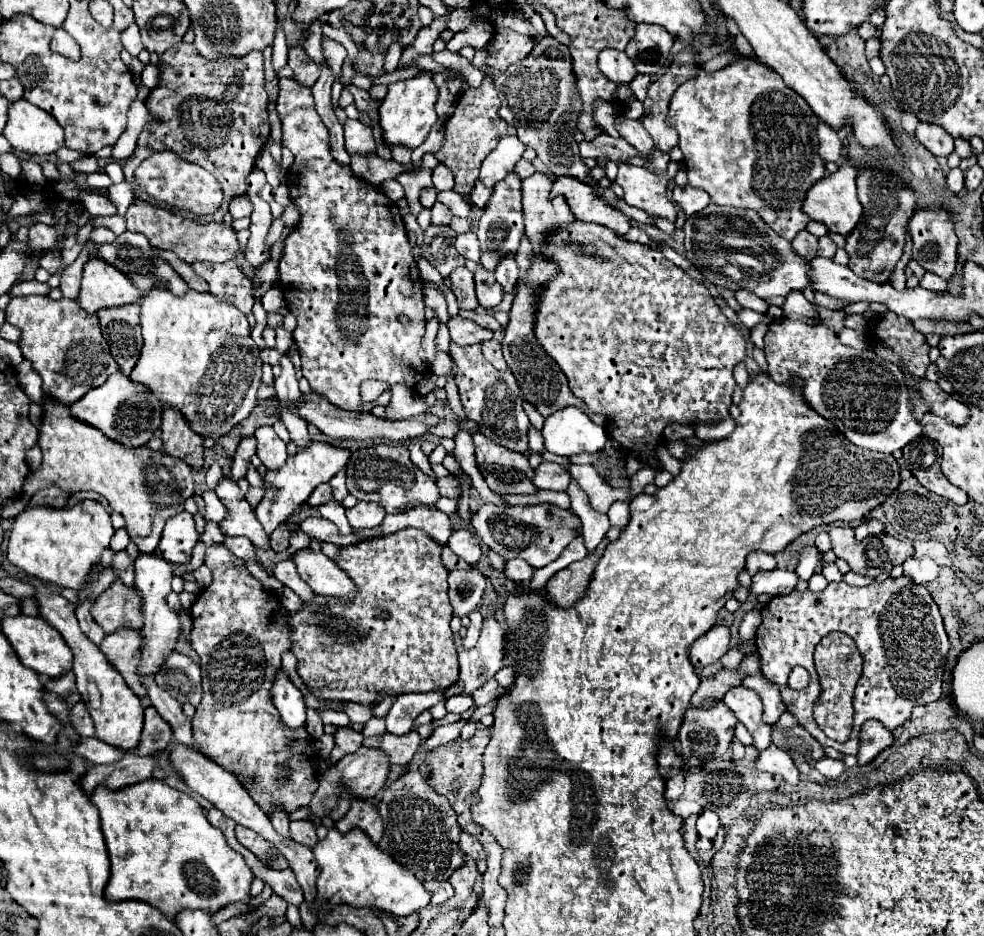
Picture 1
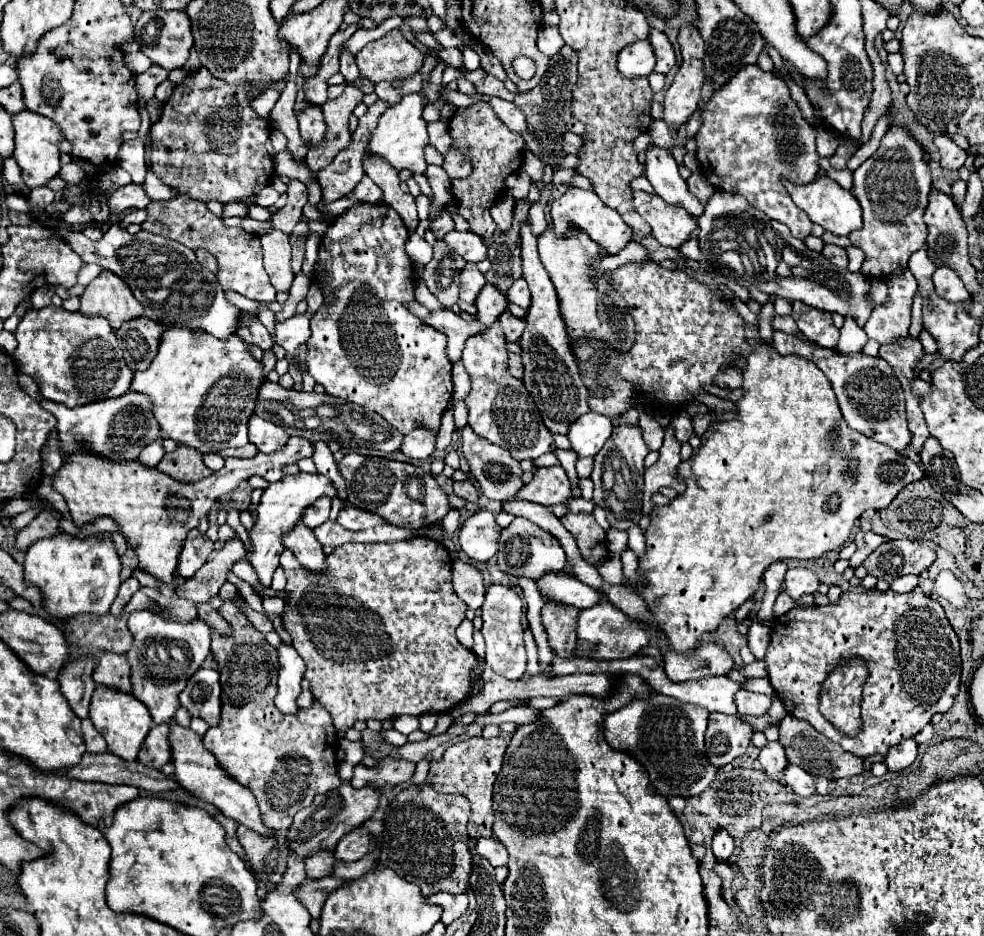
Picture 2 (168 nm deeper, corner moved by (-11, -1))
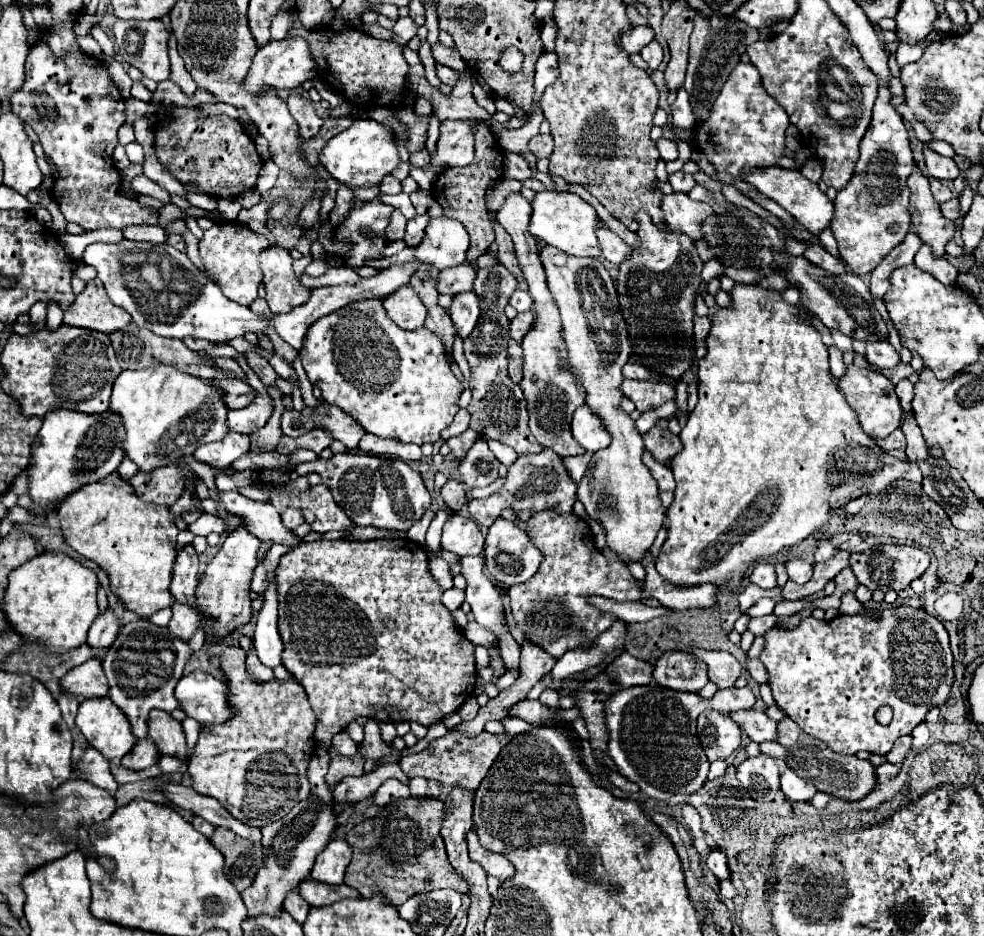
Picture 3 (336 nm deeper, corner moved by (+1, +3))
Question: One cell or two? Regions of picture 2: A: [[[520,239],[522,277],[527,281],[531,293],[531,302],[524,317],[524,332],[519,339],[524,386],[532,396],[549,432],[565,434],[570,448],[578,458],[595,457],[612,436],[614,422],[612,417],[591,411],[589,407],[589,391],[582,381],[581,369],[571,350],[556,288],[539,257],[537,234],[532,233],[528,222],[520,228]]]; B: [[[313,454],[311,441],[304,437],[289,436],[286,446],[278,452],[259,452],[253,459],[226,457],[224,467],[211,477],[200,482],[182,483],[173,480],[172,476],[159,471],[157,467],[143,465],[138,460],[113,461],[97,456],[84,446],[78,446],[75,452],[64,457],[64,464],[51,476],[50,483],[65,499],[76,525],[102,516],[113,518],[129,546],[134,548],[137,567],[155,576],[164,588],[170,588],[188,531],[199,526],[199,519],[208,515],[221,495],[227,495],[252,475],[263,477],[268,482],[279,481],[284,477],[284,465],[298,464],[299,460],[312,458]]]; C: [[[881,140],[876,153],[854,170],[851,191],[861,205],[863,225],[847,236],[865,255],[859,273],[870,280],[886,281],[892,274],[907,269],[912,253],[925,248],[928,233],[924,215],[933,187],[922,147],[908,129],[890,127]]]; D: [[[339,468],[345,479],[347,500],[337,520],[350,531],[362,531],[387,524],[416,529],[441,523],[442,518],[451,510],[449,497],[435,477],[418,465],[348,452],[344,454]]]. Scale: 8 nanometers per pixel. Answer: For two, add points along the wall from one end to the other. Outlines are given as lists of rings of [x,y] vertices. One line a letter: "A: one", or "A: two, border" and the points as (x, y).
A: two, border (590, 411), (578, 416), (567, 427), (565, 434)
B: one
C: one
D: two, border (346, 503), (348, 502), (356, 507), (375, 512), (389, 523)

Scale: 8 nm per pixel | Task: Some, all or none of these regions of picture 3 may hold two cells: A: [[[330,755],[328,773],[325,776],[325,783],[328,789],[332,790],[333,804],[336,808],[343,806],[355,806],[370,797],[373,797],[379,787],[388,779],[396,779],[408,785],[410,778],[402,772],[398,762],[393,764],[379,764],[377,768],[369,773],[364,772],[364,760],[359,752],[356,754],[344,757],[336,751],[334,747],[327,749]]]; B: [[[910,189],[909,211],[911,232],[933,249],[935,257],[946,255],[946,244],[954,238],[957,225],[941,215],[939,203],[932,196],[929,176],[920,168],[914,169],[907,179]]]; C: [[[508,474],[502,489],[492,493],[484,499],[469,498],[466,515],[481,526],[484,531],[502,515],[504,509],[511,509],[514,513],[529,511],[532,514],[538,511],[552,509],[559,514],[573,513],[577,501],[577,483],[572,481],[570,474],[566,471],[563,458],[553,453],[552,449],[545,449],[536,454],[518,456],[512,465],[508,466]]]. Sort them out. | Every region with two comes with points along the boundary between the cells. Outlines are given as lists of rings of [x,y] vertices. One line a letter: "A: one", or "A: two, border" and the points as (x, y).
A: two, border (364, 773), (357, 776), (345, 776), (333, 790)
B: one
C: one

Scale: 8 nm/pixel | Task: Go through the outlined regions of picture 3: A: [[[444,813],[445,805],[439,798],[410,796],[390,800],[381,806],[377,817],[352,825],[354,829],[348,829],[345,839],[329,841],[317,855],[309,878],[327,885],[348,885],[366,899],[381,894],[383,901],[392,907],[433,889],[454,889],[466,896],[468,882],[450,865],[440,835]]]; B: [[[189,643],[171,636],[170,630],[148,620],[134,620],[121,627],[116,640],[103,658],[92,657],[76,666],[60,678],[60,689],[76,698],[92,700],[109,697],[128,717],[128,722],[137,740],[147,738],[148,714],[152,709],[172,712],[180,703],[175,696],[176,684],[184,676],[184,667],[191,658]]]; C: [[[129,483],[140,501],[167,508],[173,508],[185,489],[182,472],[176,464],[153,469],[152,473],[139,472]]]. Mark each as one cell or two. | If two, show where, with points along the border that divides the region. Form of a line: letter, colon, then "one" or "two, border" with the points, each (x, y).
A: two, border (345, 839), (352, 852), (344, 871), (344, 883)
B: two, border (100, 659), (108, 686), (107, 695)
C: one

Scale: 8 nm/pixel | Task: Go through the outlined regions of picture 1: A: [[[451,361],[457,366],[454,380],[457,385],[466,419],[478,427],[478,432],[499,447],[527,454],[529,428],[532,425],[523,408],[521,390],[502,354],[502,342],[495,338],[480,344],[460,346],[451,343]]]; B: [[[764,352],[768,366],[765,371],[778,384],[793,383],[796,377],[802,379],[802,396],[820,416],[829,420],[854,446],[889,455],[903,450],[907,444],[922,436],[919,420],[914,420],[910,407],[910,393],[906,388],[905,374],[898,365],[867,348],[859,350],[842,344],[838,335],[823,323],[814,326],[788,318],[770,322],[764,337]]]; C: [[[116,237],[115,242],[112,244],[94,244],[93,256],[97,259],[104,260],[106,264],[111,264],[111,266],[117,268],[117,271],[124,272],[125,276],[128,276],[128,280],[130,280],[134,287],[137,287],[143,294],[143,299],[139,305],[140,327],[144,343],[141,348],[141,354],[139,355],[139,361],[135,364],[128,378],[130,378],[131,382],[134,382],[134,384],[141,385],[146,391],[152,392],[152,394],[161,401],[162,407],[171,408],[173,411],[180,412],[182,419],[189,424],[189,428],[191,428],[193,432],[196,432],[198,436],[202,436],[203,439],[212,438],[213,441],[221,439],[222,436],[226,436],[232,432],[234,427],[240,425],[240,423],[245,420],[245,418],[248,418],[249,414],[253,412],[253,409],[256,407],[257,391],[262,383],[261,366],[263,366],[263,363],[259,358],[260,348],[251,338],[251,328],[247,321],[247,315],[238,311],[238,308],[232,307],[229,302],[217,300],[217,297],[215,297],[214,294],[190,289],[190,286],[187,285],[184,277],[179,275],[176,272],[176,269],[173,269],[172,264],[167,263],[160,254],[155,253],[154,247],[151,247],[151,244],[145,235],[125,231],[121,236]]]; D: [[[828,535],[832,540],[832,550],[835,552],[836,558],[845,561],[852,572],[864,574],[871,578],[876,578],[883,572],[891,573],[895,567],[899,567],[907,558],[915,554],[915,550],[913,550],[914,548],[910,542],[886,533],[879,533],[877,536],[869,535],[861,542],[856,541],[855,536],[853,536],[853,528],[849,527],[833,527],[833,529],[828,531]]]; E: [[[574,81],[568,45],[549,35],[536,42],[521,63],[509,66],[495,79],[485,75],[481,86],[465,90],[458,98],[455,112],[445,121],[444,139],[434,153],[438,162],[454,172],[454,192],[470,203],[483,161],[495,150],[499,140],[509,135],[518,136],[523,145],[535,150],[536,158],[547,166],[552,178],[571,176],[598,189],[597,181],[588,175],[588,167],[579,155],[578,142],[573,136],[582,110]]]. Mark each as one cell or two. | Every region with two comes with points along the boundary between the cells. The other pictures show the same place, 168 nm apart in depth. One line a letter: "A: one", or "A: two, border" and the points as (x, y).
A: two, border (480, 344), (482, 354), (495, 368), (500, 370), (508, 369)
B: one
C: two, border (189, 288), (182, 296), (177, 296), (173, 295), (164, 286), (156, 284), (143, 296)
D: one
E: two, border (494, 79), (493, 85), (499, 101), (498, 114), (515, 128), (516, 134)

